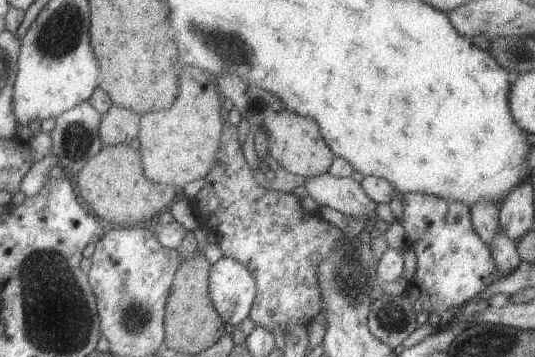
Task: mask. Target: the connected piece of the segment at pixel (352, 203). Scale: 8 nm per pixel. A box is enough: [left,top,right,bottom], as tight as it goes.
[303,172,377,220]

